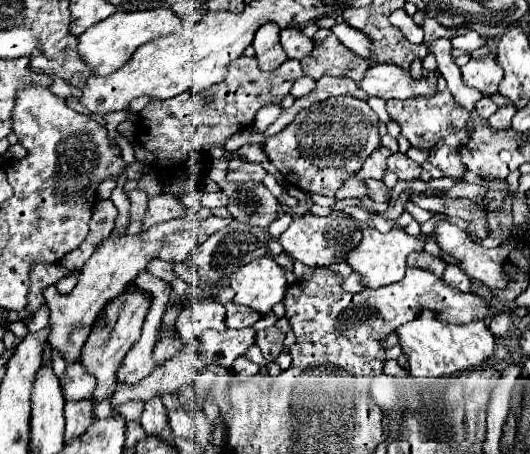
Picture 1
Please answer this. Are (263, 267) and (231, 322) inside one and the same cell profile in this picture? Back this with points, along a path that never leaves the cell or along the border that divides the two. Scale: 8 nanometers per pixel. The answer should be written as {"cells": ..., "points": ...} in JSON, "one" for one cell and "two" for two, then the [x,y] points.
{"cells":"two","points":[[233,302],[235,305],[238,305],[239,307],[252,308],[252,310],[259,312],[259,315],[261,315],[261,317]]}

